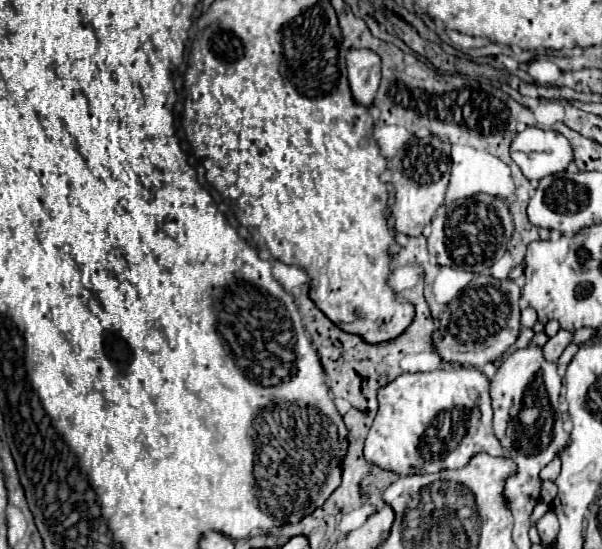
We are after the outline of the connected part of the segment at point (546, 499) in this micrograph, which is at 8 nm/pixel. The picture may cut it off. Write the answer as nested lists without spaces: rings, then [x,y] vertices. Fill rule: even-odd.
[[[546,480],[542,483],[540,498],[542,502],[547,505],[551,505],[552,501],[557,496],[557,486],[554,481]]]

